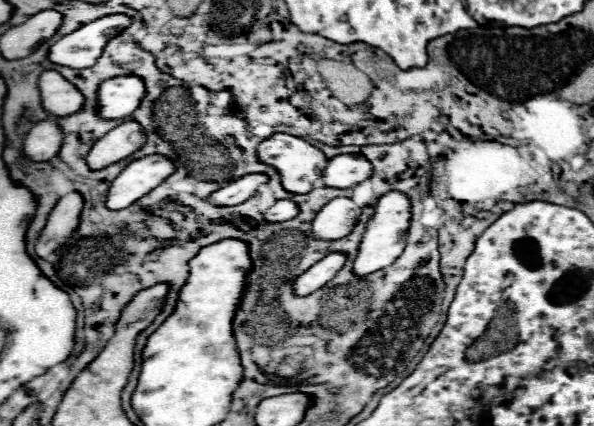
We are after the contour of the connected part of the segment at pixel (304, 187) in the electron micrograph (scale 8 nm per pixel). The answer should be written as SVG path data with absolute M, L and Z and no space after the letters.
M274 133L268 139L264 139L258 145L258 157L260 157L260 161L270 163L280 171L282 185L290 193L310 193L314 189L316 179L322 175L322 171L326 169L326 163L328 163L326 155L318 147L310 145L302 137L294 137L288 133Z

